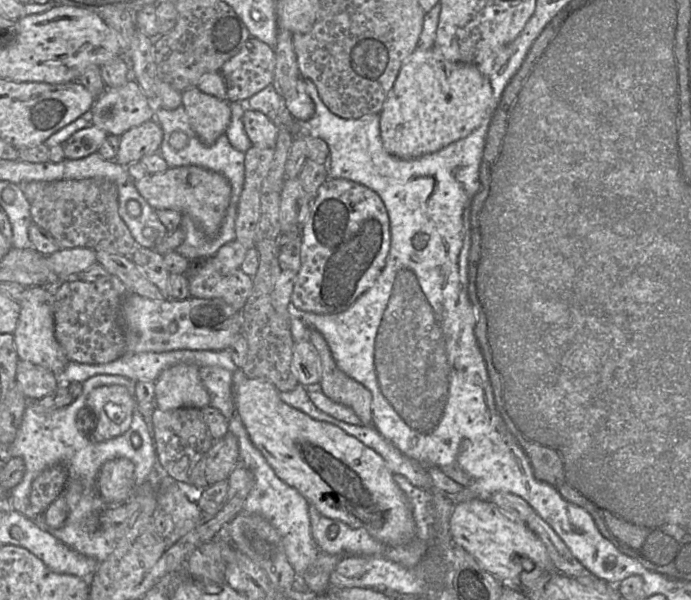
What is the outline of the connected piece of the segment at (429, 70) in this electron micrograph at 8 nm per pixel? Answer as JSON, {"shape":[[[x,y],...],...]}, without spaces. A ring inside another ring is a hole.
{"shape":[[[416,48],[404,61],[380,112],[384,149],[400,159],[436,152],[468,136],[485,118],[492,88],[475,65],[447,60],[434,48]]]}

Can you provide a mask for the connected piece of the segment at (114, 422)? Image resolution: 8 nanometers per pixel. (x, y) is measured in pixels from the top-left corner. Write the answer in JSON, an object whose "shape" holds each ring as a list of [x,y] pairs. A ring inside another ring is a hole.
{"shape":[[[109,385],[90,392],[86,408],[97,418],[96,427],[88,437],[94,442],[103,442],[129,430],[137,406],[133,392],[128,387]]]}

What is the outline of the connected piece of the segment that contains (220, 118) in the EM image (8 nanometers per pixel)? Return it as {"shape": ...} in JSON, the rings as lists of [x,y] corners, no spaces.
{"shape":[[[190,87],[181,91],[182,106],[185,108],[191,127],[200,141],[213,145],[225,132],[231,120],[231,103]]]}

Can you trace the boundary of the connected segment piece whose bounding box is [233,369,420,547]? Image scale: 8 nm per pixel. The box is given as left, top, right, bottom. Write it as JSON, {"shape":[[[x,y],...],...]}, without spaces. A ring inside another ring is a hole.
{"shape":[[[240,369],[234,371],[233,375],[233,398],[236,414],[241,419],[251,442],[262,453],[267,463],[274,470],[275,474],[285,483],[297,489],[304,496],[307,502],[313,505],[323,516],[342,521],[353,528],[365,529],[377,541],[389,546],[403,547],[410,545],[415,540],[420,540],[417,535],[412,506],[407,496],[395,482],[393,472],[391,472],[391,470],[387,467],[385,460],[376,451],[364,445],[355,437],[347,434],[341,428],[330,423],[315,420],[309,415],[288,405],[282,400],[279,391],[272,382],[264,378],[248,378]]]}

